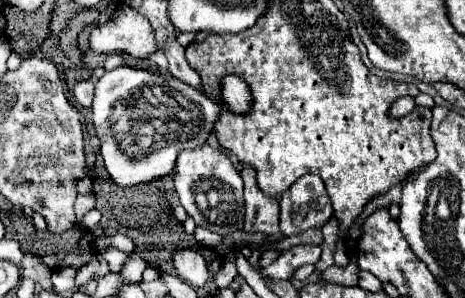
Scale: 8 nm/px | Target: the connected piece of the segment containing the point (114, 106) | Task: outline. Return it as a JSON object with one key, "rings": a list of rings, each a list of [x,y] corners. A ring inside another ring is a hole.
{"rings":[[[129,66],[105,72],[95,84],[93,126],[101,140],[101,156],[111,179],[121,187],[149,182],[171,174],[181,150],[203,146],[221,116],[223,104],[233,114],[249,114],[251,90],[237,74],[225,74],[221,94],[211,98],[203,90],[173,76],[151,74]]]}

